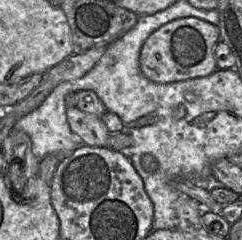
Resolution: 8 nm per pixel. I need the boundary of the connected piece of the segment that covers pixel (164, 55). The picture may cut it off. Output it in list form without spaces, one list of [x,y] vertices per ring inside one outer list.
[[[195,17],[175,19],[145,40],[139,56],[140,70],[149,80],[162,84],[208,76],[218,69],[214,50],[219,41],[218,25]]]

